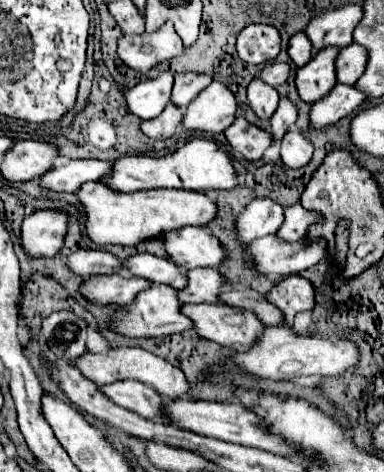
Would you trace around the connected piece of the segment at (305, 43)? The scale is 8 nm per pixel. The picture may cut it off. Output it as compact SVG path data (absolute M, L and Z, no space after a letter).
M297 32L295 36L291 36L289 40L289 56L295 62L295 66L305 66L311 60L311 52L313 44L309 44L309 38L305 32Z

